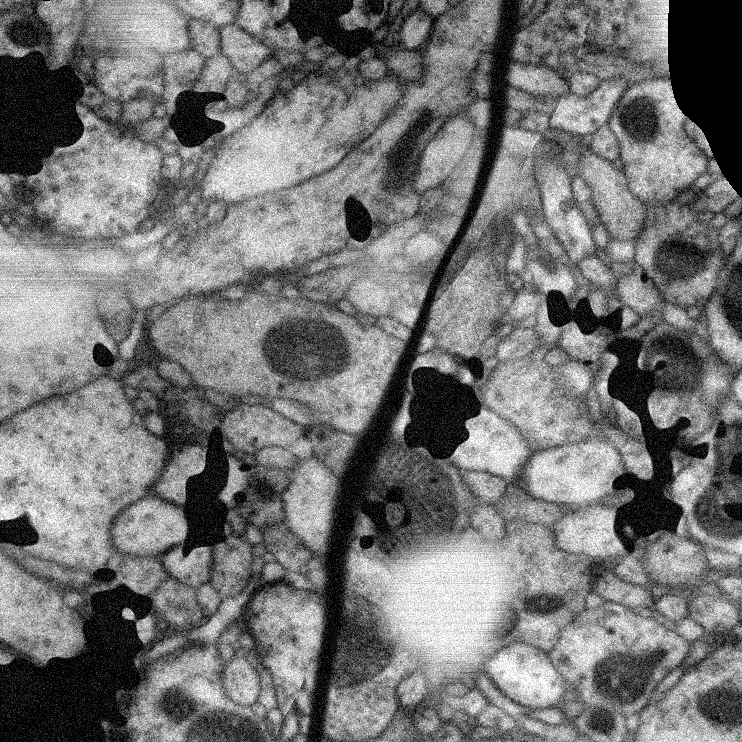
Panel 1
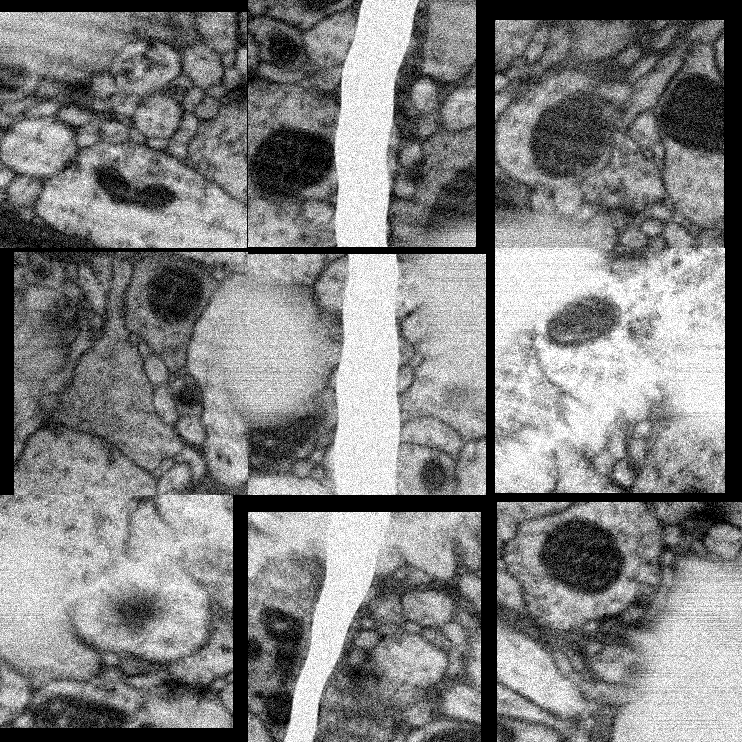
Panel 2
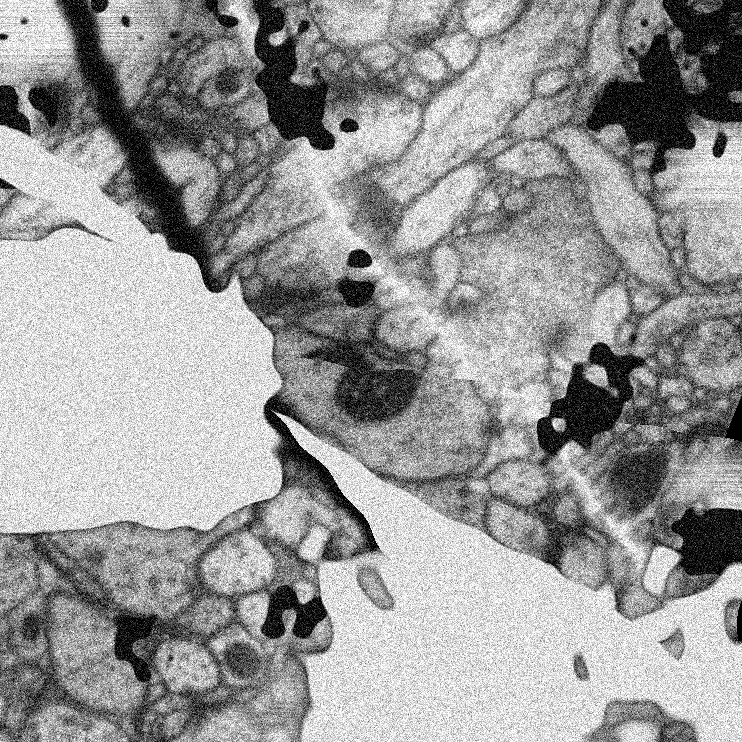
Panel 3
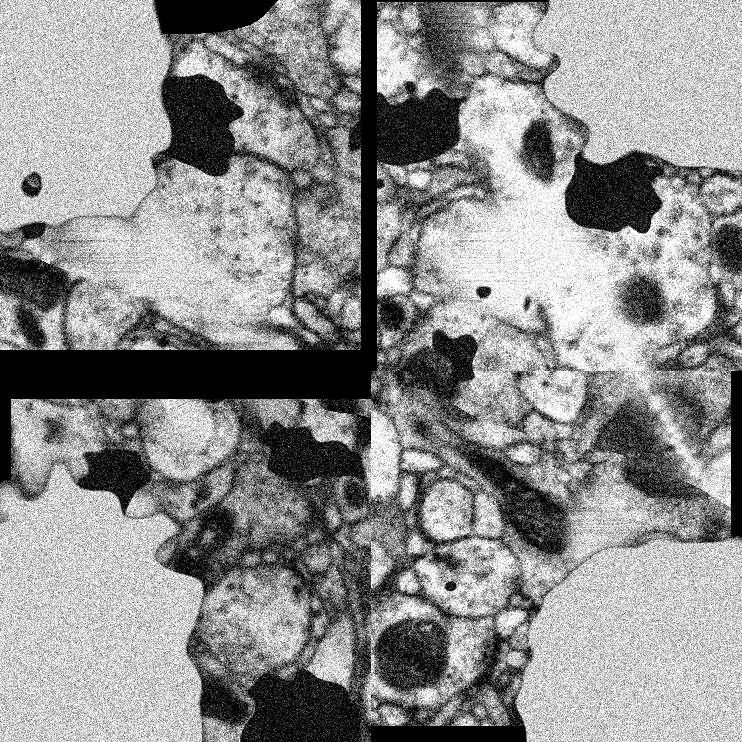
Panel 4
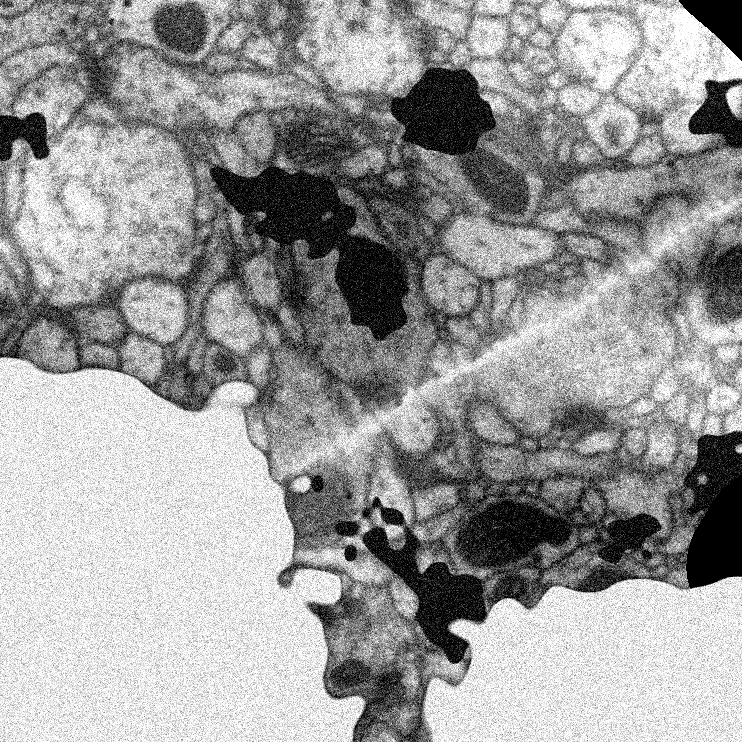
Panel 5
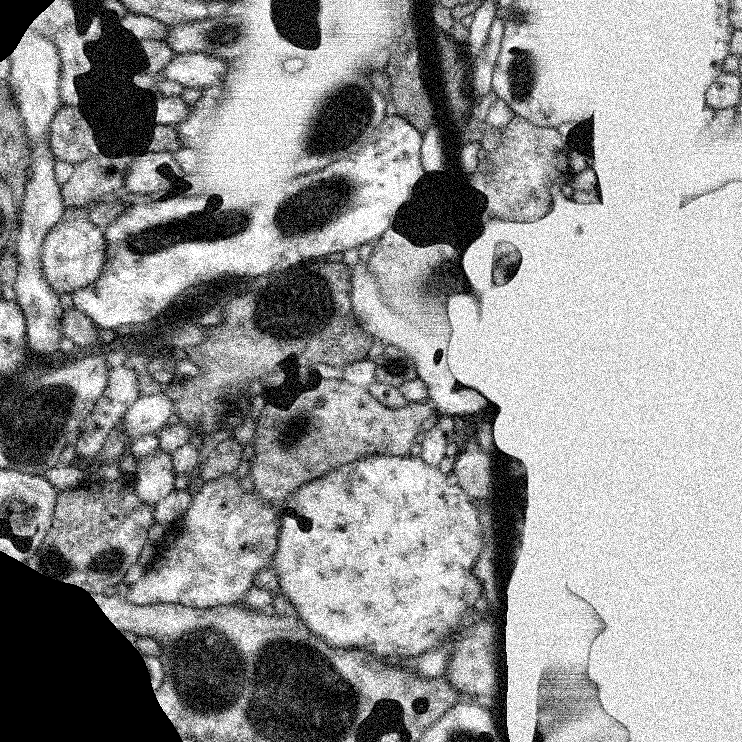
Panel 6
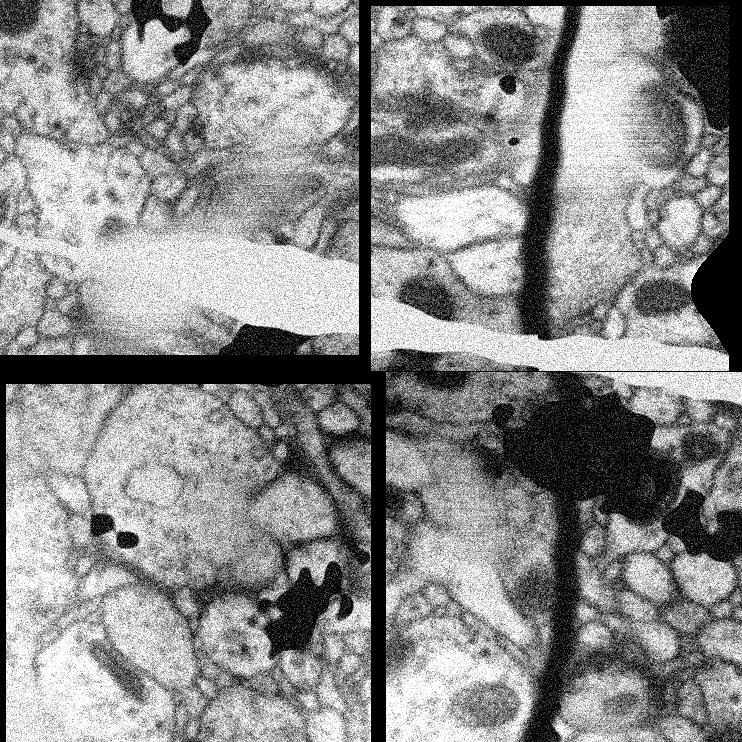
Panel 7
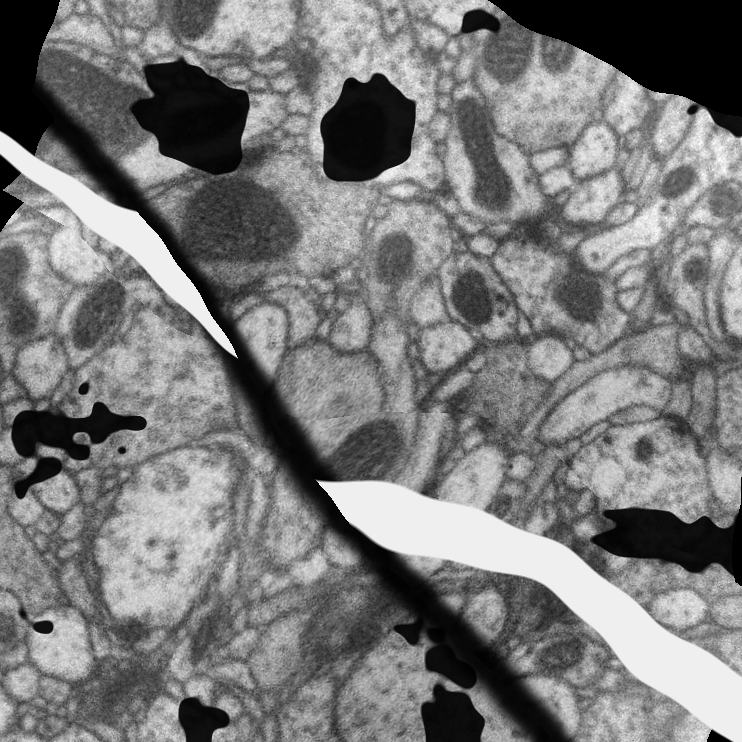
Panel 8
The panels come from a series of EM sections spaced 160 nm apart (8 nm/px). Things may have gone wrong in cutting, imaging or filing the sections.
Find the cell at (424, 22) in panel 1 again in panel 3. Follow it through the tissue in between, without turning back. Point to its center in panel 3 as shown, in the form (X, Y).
(458, 49)

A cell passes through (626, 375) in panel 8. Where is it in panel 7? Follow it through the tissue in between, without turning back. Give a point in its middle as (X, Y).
(440, 553)

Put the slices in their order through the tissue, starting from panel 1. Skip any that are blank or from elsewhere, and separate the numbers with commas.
1, 3, 5, 7, 8, 4, 2, 6

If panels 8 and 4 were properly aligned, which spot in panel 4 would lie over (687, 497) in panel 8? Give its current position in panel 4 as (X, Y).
(205, 641)

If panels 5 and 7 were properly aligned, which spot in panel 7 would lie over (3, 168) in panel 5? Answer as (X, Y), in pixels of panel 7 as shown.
(68, 508)

